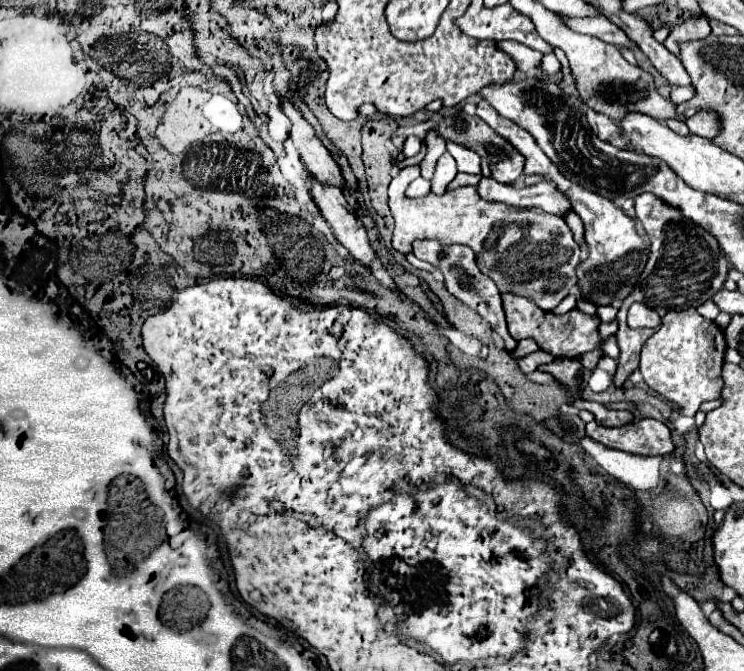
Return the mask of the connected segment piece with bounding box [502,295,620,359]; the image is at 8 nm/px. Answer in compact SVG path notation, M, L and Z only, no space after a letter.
M502 295L502 303L504 303L504 309L506 309L506 319L508 319L508 331L514 339L534 339L540 349L552 353L554 357L570 357L570 359L576 359L580 357L582 353L588 353L588 351L594 351L594 349L600 349L602 355L606 357L612 357L612 359L618 359L620 355L620 349L618 349L618 343L616 343L616 335L610 335L608 339L602 339L600 337L600 317L598 313L594 315L586 315L582 313L580 309L572 309L564 315L554 315L552 311L544 311L540 309L534 301L530 301L528 297L518 297L518 295Z

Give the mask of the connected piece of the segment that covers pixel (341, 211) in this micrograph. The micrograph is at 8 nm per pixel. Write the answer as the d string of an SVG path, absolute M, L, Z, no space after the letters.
M306 171L306 181L312 187L314 203L320 209L324 221L332 227L336 241L348 251L354 261L370 267L374 251L368 243L368 235L360 217L350 209L342 189L338 185L318 181L310 171Z

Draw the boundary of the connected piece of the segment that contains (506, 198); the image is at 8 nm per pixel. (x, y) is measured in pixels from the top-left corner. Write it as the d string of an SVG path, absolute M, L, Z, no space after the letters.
M482 177L480 179L480 193L484 197L492 197L492 201L508 203L514 207L540 207L548 213L564 217L572 211L572 203L568 201L568 195L556 189L556 183L540 181L530 187L514 187L498 183L494 177Z

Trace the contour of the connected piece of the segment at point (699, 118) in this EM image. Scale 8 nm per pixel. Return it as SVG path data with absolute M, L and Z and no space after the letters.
M700 109L694 117L686 121L690 133L706 137L706 139L716 139L720 135L720 115L712 109Z

